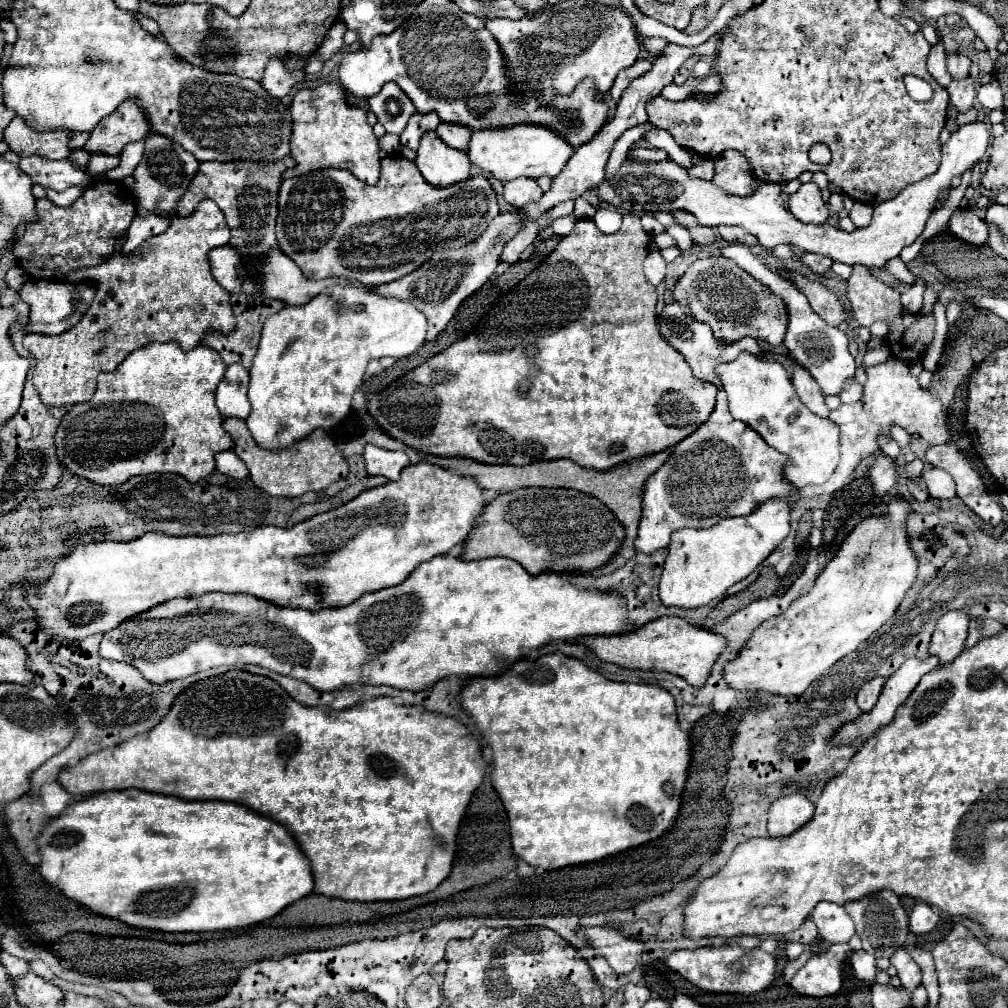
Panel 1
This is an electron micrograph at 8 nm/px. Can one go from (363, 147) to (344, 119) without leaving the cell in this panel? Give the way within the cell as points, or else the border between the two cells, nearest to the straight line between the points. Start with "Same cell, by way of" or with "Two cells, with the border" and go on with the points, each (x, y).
Same cell, by way of (353, 143), (338, 132)

